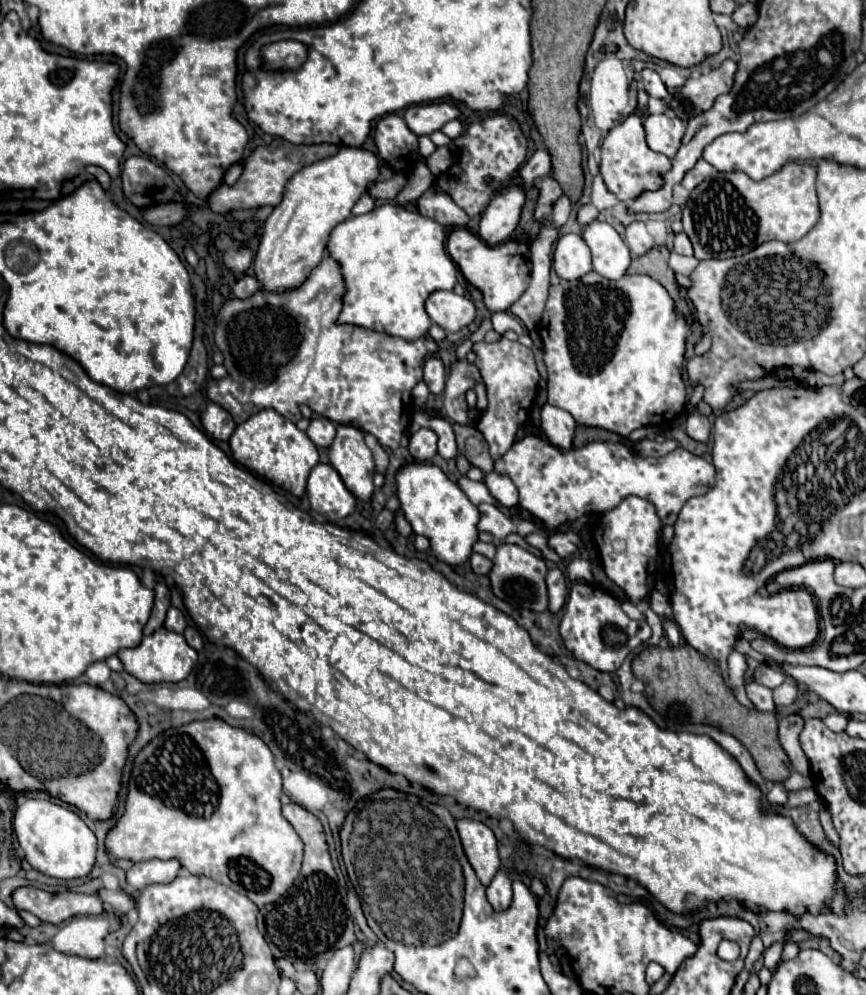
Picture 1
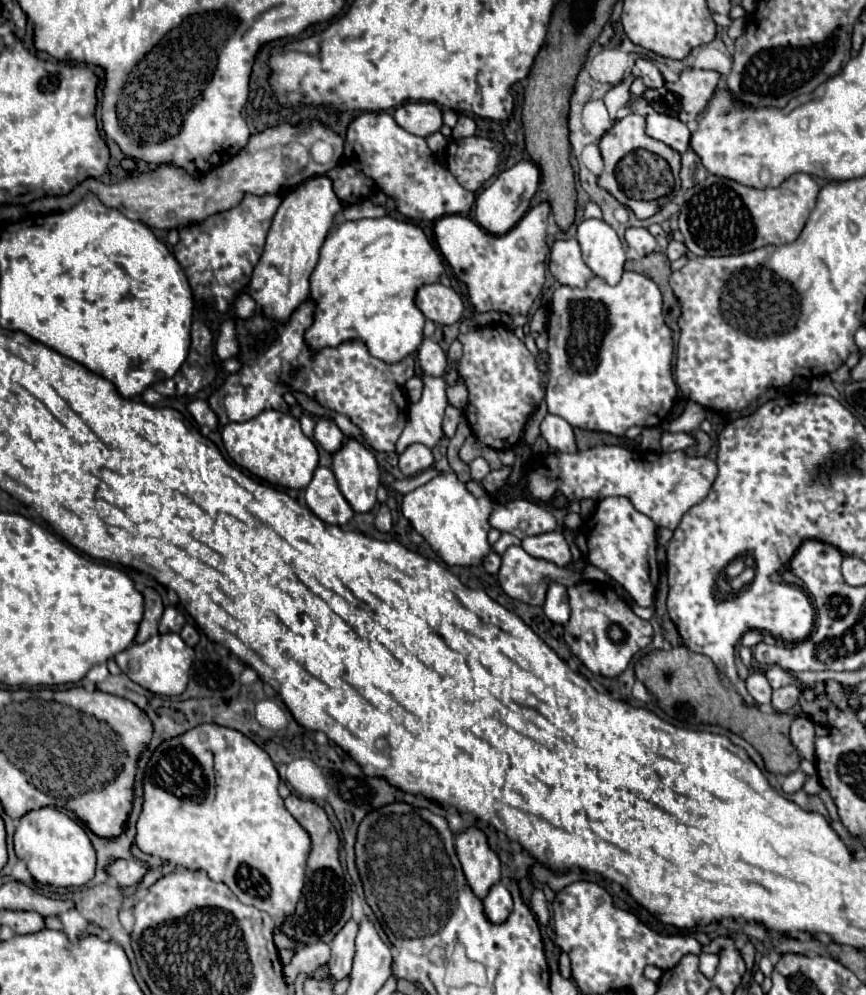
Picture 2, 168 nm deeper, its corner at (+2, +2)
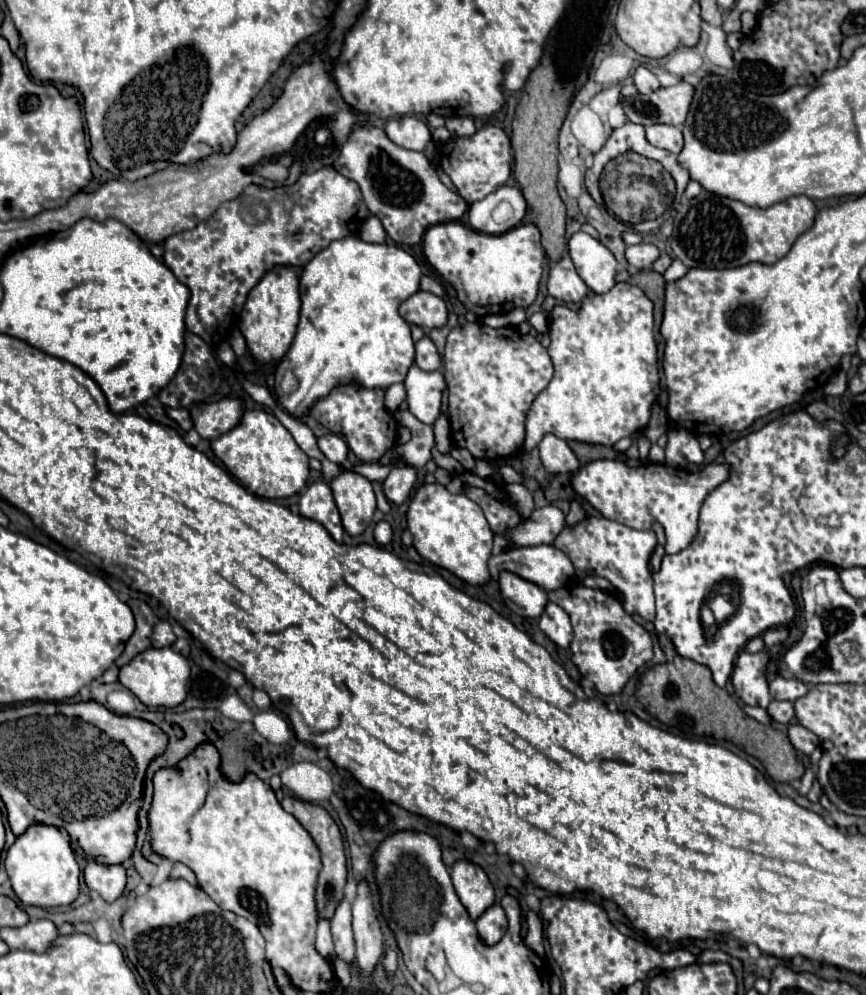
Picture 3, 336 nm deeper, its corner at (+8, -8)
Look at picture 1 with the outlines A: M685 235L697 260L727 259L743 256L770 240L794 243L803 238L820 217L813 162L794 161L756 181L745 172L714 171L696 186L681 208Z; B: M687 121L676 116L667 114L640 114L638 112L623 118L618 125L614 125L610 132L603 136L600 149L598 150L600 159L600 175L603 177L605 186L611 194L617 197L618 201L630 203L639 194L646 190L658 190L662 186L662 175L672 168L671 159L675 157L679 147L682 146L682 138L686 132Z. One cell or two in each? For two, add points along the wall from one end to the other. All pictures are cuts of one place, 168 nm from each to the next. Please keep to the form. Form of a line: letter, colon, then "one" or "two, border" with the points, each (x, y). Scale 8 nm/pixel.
A: one
B: two, border (643, 116), (642, 126), (645, 134), (645, 143), (654, 151), (662, 153), (670, 159)

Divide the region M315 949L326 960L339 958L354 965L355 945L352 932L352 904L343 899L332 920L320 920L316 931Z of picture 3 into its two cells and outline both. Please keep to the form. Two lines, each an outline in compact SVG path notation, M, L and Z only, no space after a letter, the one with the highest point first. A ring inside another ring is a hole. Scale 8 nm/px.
M343 899L330 923L335 958L354 965L355 945L352 932L352 904Z
M320 920L316 931L315 949L326 960L334 960L336 957L332 934L330 931L330 923L328 920Z

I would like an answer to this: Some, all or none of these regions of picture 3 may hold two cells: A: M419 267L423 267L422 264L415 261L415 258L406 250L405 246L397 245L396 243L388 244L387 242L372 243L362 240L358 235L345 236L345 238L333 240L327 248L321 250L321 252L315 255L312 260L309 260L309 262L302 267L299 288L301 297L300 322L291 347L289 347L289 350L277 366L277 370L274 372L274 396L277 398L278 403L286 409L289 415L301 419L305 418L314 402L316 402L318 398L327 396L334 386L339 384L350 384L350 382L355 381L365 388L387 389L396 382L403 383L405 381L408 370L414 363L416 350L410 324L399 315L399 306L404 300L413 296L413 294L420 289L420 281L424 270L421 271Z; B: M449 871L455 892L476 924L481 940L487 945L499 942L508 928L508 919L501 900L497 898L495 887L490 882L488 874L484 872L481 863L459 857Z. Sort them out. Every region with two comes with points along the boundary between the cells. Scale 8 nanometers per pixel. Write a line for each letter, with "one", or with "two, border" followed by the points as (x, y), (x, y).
A: one
B: two, border (498, 899), (487, 907), (476, 918), (476, 921)

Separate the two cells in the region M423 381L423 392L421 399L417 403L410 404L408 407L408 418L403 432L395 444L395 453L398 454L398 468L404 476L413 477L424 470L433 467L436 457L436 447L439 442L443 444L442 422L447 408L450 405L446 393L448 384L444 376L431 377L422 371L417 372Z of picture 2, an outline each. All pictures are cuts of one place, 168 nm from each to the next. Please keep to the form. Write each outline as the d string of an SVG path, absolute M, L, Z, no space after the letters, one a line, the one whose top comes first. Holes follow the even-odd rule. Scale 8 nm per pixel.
M422 371L417 372L423 381L423 392L417 403L408 407L408 418L403 432L395 444L395 453L402 454L411 444L423 444L432 450L443 444L442 422L450 405L446 393L448 384L444 376L431 377Z
M411 444L402 454L398 455L398 468L404 476L413 477L433 467L436 457L434 450L423 444Z

